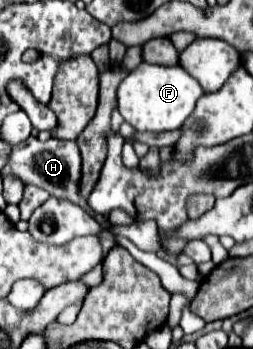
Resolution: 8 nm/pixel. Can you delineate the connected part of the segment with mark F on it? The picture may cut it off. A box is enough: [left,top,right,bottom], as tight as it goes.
[118,63,204,131]

